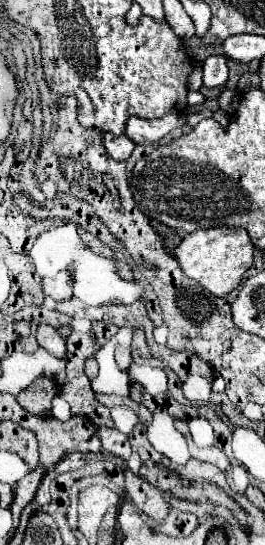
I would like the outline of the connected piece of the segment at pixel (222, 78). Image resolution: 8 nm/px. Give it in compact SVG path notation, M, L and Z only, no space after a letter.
M209 56L203 62L203 86L219 88L227 82L227 60L225 56Z

